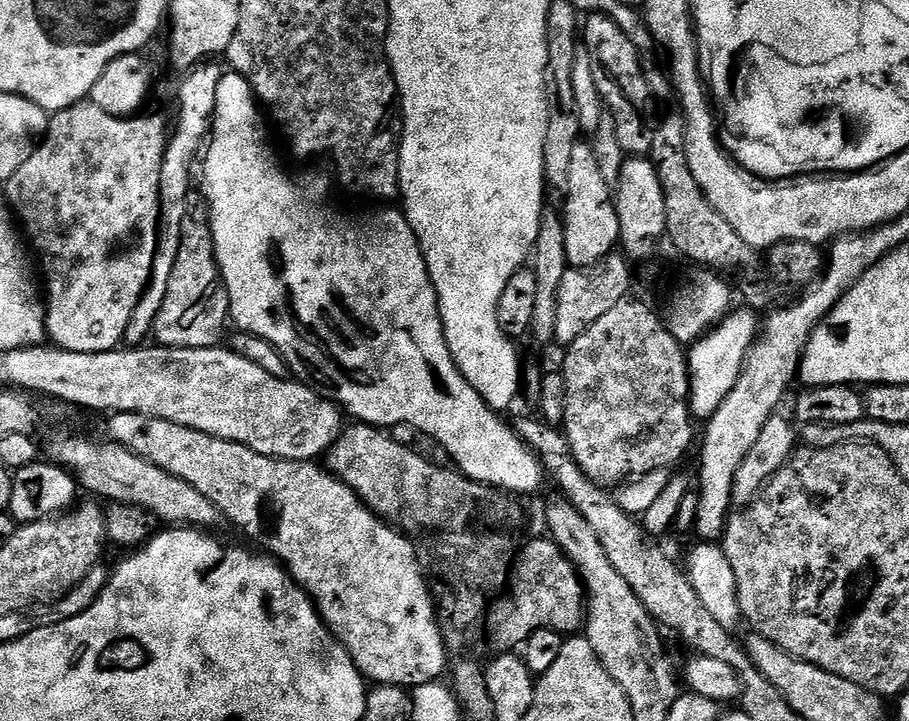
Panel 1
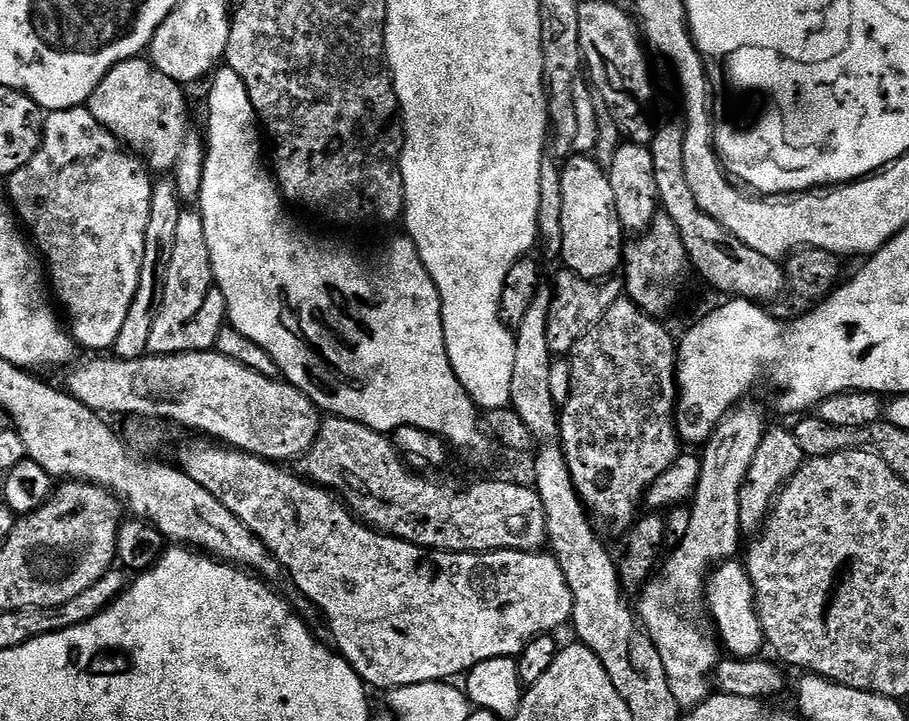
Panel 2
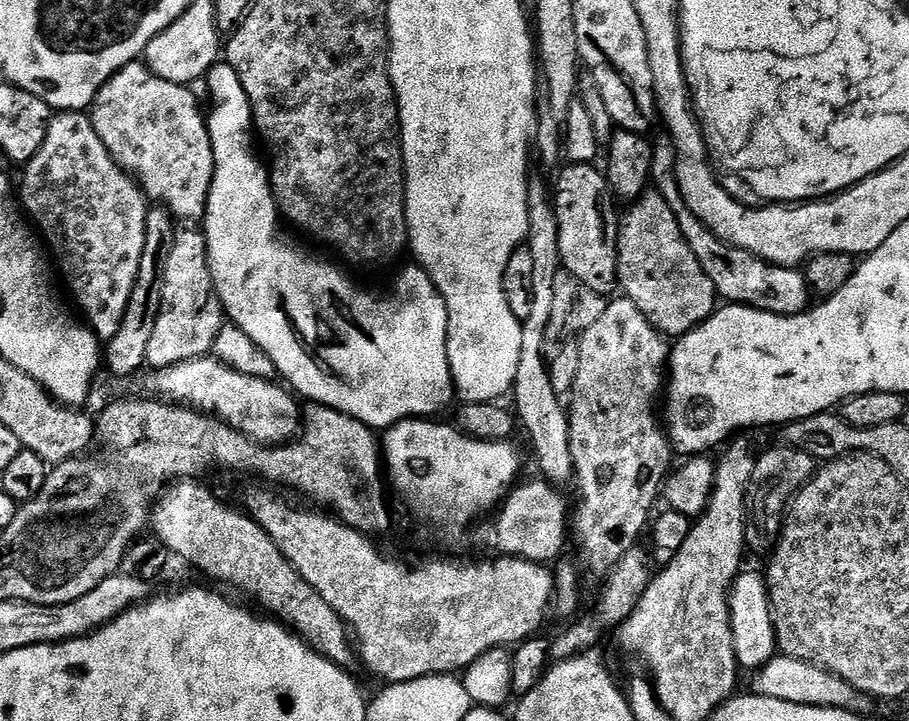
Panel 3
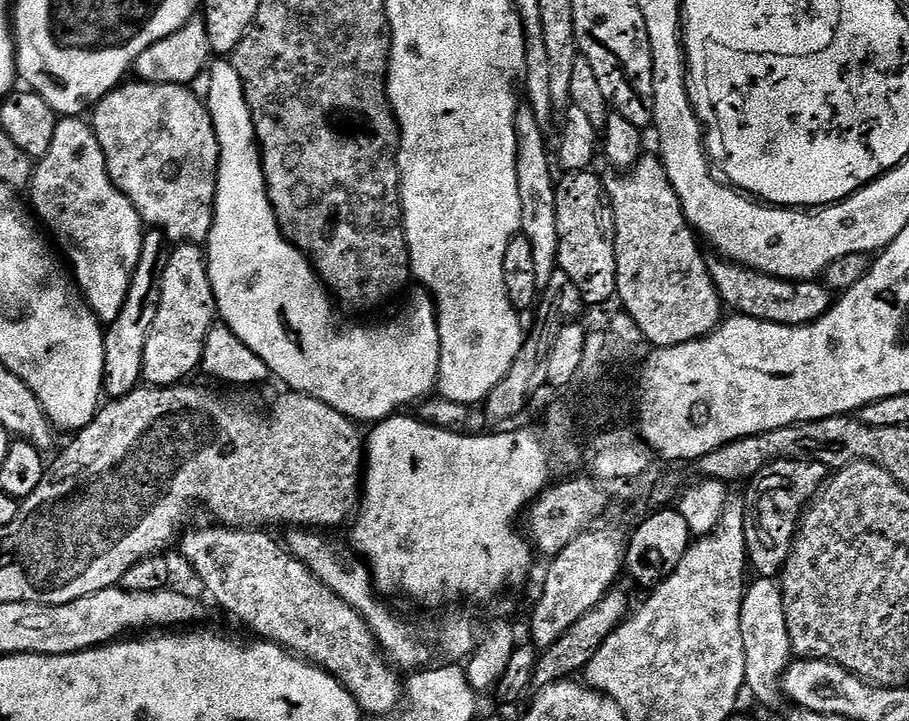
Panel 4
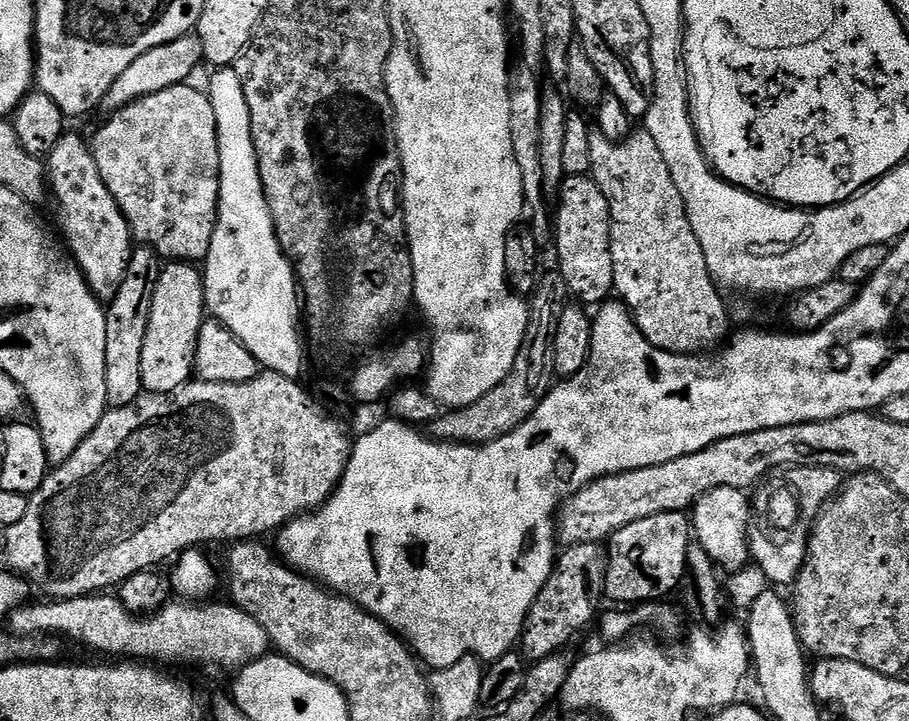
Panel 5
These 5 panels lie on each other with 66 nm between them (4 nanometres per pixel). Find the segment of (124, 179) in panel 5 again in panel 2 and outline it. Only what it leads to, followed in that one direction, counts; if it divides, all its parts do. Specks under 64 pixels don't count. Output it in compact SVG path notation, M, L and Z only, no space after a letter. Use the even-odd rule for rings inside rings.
M133 58L116 64L98 82L86 105L110 134L114 134L125 149L143 158L156 174L170 174L176 181L181 201L199 201L204 173L205 141L196 133L188 117L185 89L174 78L166 78L148 58Z

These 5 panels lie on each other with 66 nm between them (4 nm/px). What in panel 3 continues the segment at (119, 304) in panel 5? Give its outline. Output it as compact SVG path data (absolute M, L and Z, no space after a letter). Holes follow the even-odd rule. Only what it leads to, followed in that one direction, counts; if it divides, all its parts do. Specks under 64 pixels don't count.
M163 206L149 207L146 218L146 244L142 246L142 262L138 266L138 278L126 306L126 314L118 326L118 332L106 342L102 360L112 372L136 372L147 365L146 346L150 346L150 334L154 334L154 322L158 322L158 310L162 306L162 282L166 278L166 258L170 258L170 246L174 246L177 221Z

